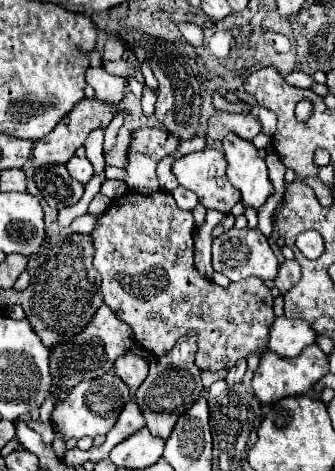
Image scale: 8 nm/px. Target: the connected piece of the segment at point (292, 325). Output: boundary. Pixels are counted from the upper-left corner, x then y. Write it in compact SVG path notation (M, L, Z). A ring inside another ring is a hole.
M277 317L269 333L269 349L281 357L295 357L315 341L317 333L303 319Z

